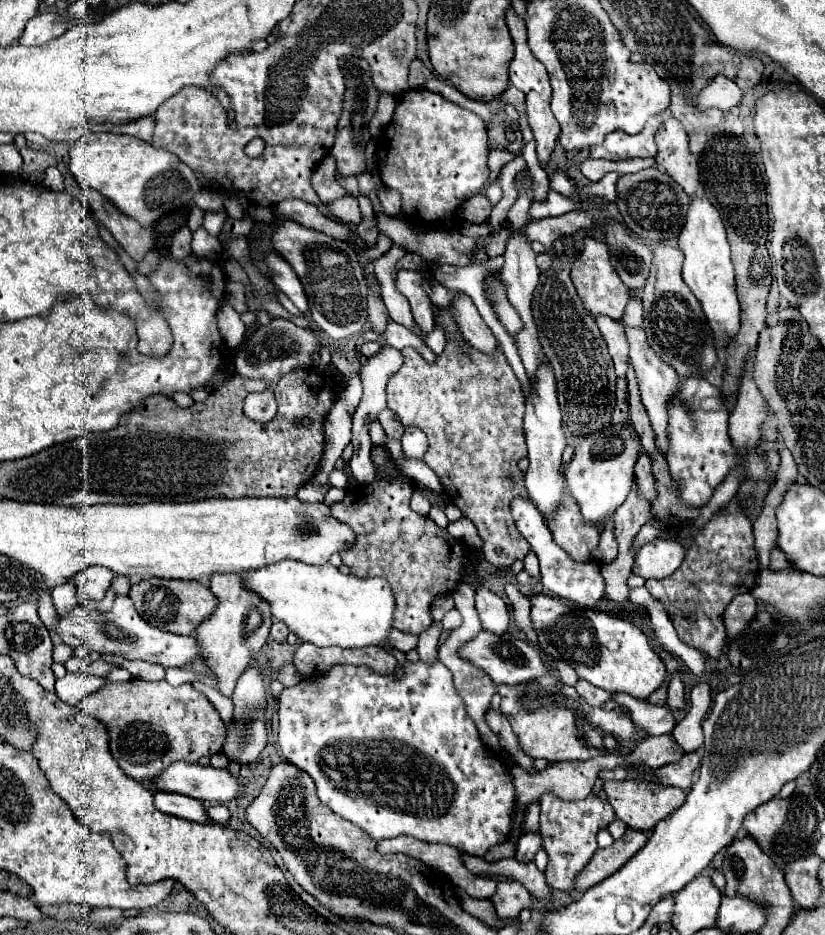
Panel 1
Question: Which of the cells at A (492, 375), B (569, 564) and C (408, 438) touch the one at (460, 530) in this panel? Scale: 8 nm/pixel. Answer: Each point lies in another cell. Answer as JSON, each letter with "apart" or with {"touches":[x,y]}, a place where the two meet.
{"A":{"touches":[476,530]},"B":"apart","C":"apart"}

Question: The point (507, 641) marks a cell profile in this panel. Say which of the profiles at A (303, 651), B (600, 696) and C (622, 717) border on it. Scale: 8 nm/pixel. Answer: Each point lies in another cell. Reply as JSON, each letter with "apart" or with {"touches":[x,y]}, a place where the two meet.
{"A":"apart","B":"apart","C":{"touches":[523,682]}}

